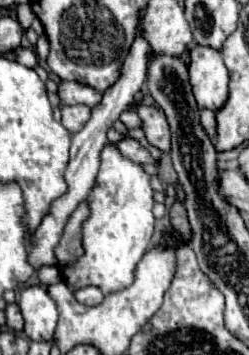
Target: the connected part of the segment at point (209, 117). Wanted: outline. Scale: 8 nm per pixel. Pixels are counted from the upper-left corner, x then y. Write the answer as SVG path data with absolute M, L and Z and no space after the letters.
M209 108L201 110L201 124L203 124L207 136L211 140L215 140L215 136L217 136L217 120L215 120L215 112L213 110L209 110Z

